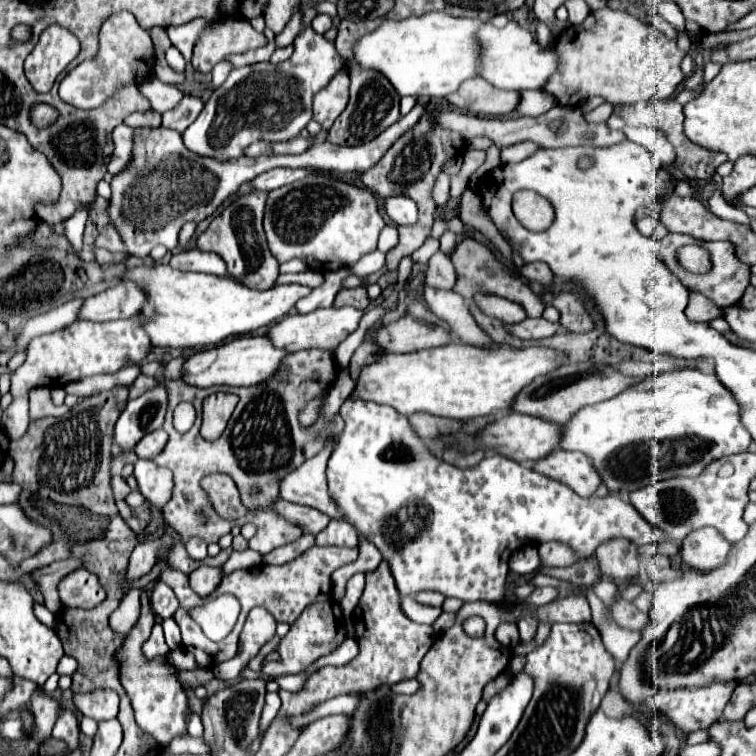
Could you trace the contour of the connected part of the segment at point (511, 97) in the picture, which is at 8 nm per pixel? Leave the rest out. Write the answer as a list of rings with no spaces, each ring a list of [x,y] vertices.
[[[481,77],[463,81],[463,85],[455,93],[451,93],[451,97],[445,99],[451,105],[465,109],[473,115],[507,115],[519,103],[517,91],[497,89]]]

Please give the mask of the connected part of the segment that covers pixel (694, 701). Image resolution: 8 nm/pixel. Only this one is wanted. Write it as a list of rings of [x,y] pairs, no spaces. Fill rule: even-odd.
[[[715,681],[707,687],[669,691],[667,701],[671,701],[671,709],[673,709],[673,703],[677,703],[677,709],[685,709],[685,707],[689,709],[679,711],[675,715],[663,715],[663,717],[667,717],[681,733],[707,729],[723,715],[723,709],[735,685],[737,685],[735,681]]]

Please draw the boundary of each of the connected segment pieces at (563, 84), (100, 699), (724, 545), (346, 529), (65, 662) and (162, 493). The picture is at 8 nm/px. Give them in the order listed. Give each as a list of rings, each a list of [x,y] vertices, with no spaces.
[[[611,7],[591,11],[579,27],[567,27],[555,39],[553,49],[561,63],[543,91],[553,95],[559,105],[575,107],[585,97],[603,97],[613,105],[671,99],[677,85],[685,79],[679,69],[685,53],[677,49],[675,41],[625,11],[615,11]]]
[[[97,689],[91,693],[73,693],[73,703],[81,711],[95,721],[107,721],[117,717],[119,695],[111,689]]]
[[[703,527],[683,539],[679,547],[679,559],[685,567],[705,573],[713,571],[717,565],[723,565],[729,549],[731,545],[715,529]]]
[[[331,519],[329,525],[315,537],[315,545],[337,545],[337,547],[359,547],[357,531],[339,519]]]
[[[63,655],[59,661],[59,667],[57,667],[57,673],[59,675],[73,675],[75,669],[77,669],[77,661],[69,655]]]
[[[139,459],[135,463],[133,475],[139,481],[139,491],[147,497],[151,505],[159,507],[161,511],[173,495],[173,473],[169,469],[155,465],[153,461]]]

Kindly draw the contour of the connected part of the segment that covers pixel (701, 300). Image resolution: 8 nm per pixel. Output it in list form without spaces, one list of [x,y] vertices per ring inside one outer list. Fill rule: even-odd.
[[[691,291],[689,305],[687,305],[685,313],[687,313],[687,317],[691,321],[705,321],[705,323],[709,323],[715,317],[721,317],[723,315],[721,307],[715,307],[715,303],[711,303],[707,297],[703,297],[699,293],[693,293],[693,291]]]

